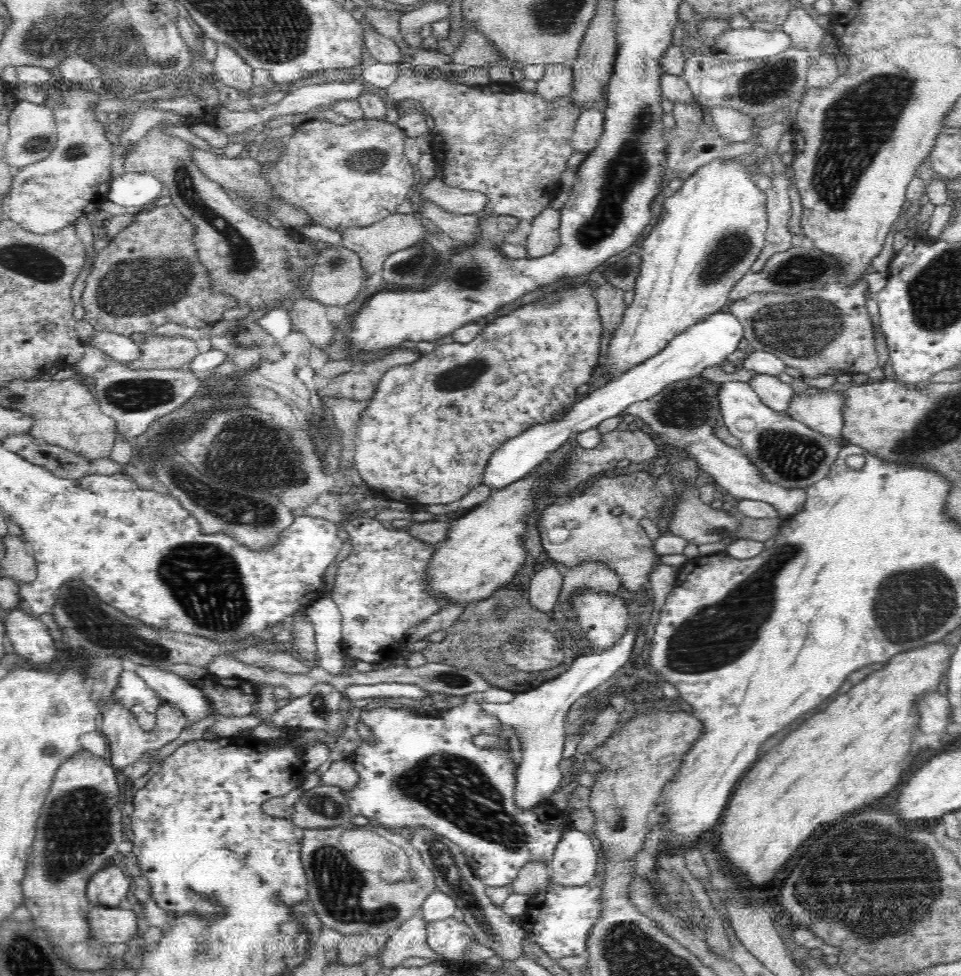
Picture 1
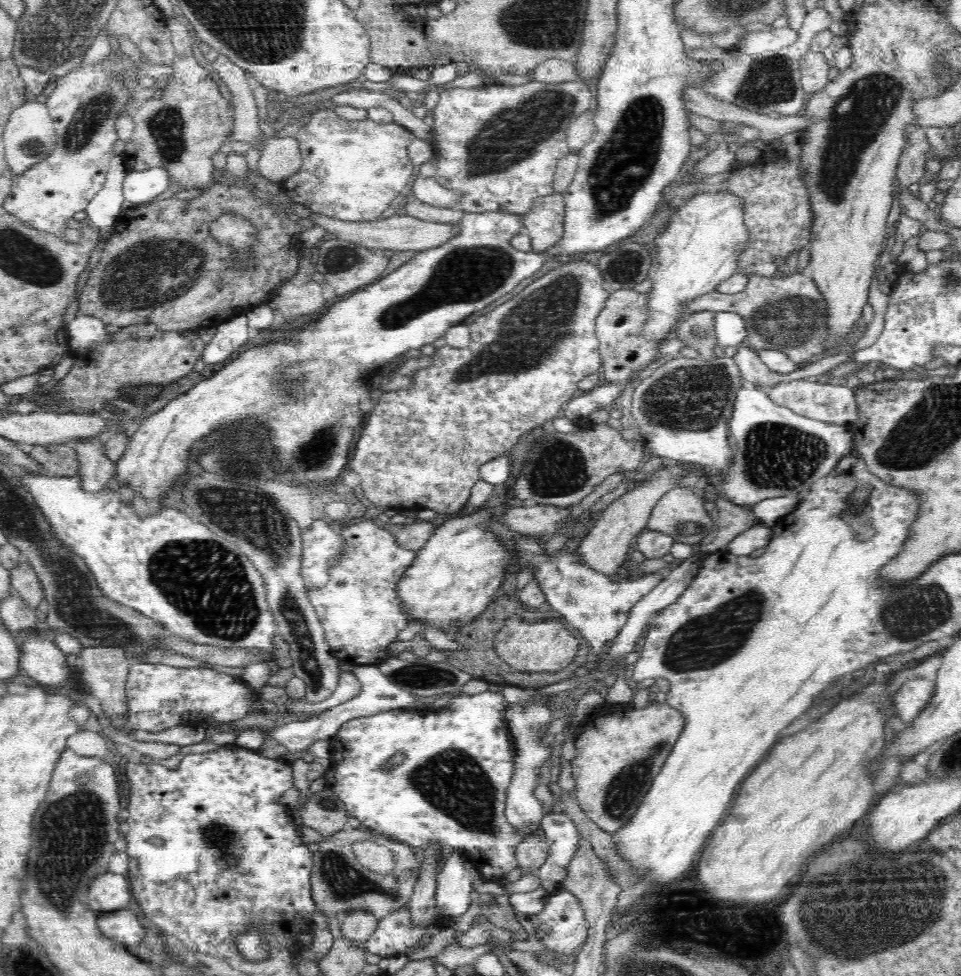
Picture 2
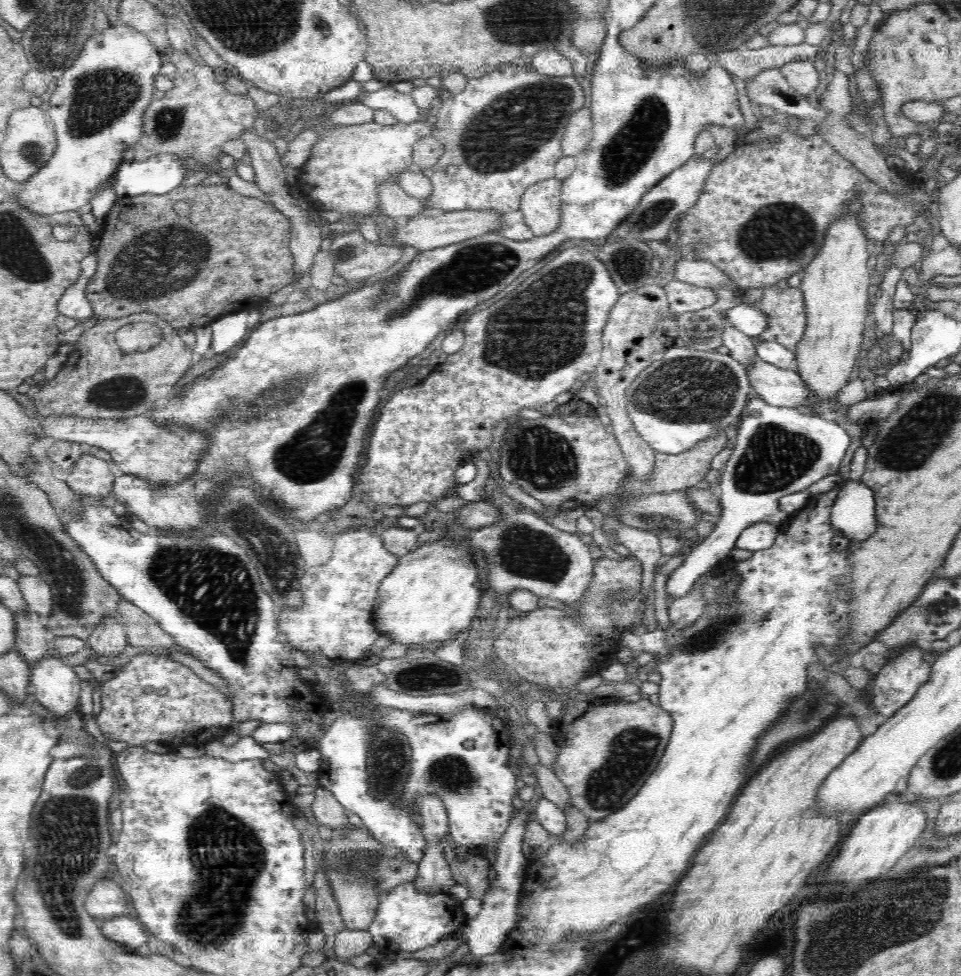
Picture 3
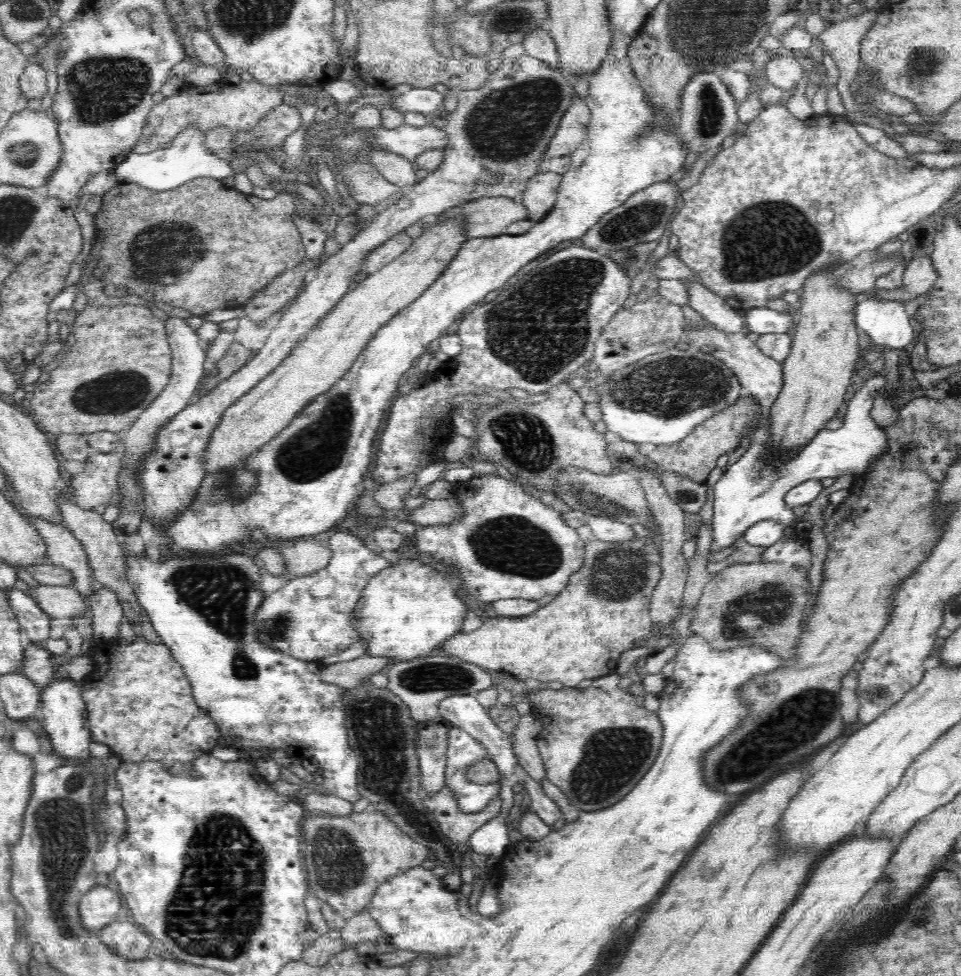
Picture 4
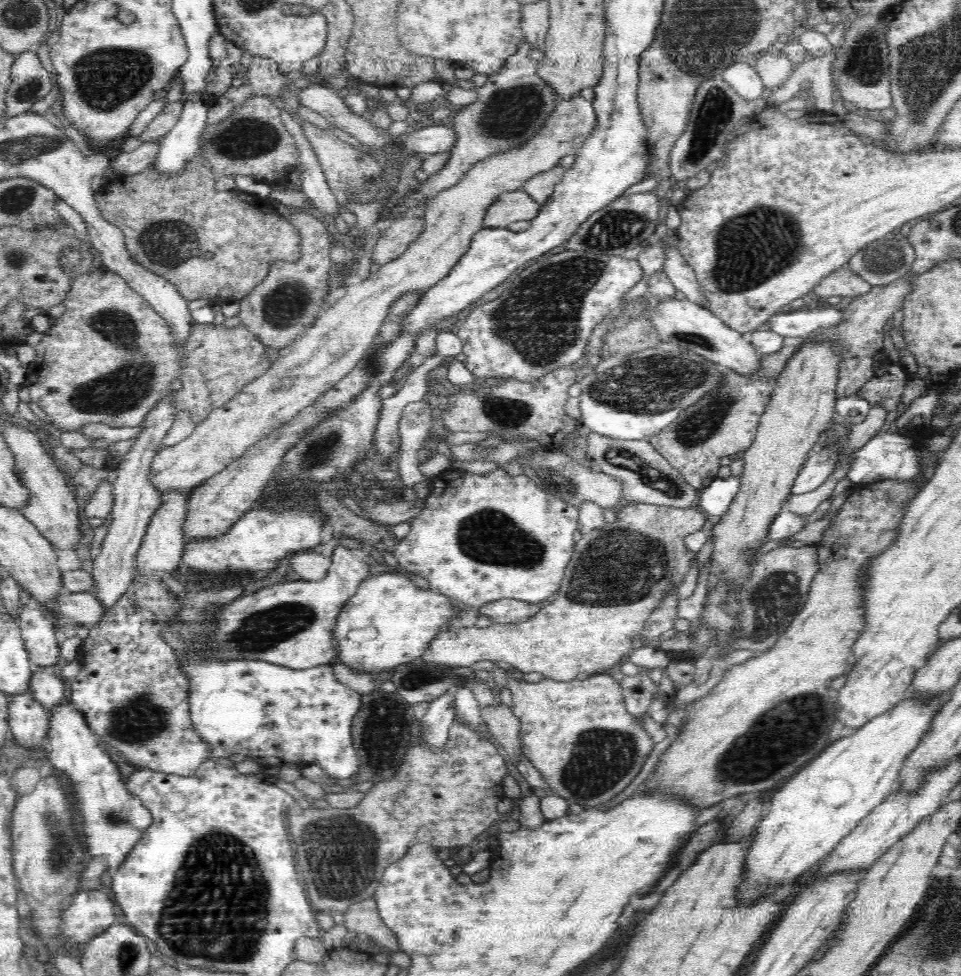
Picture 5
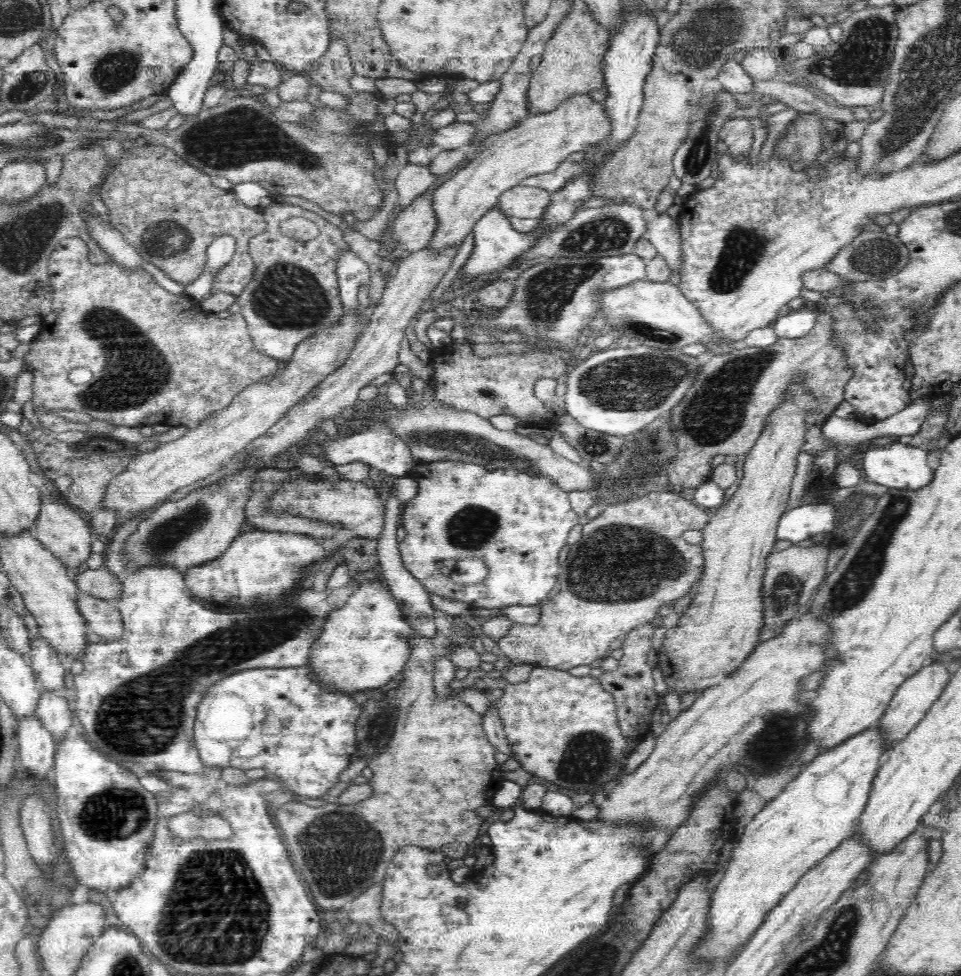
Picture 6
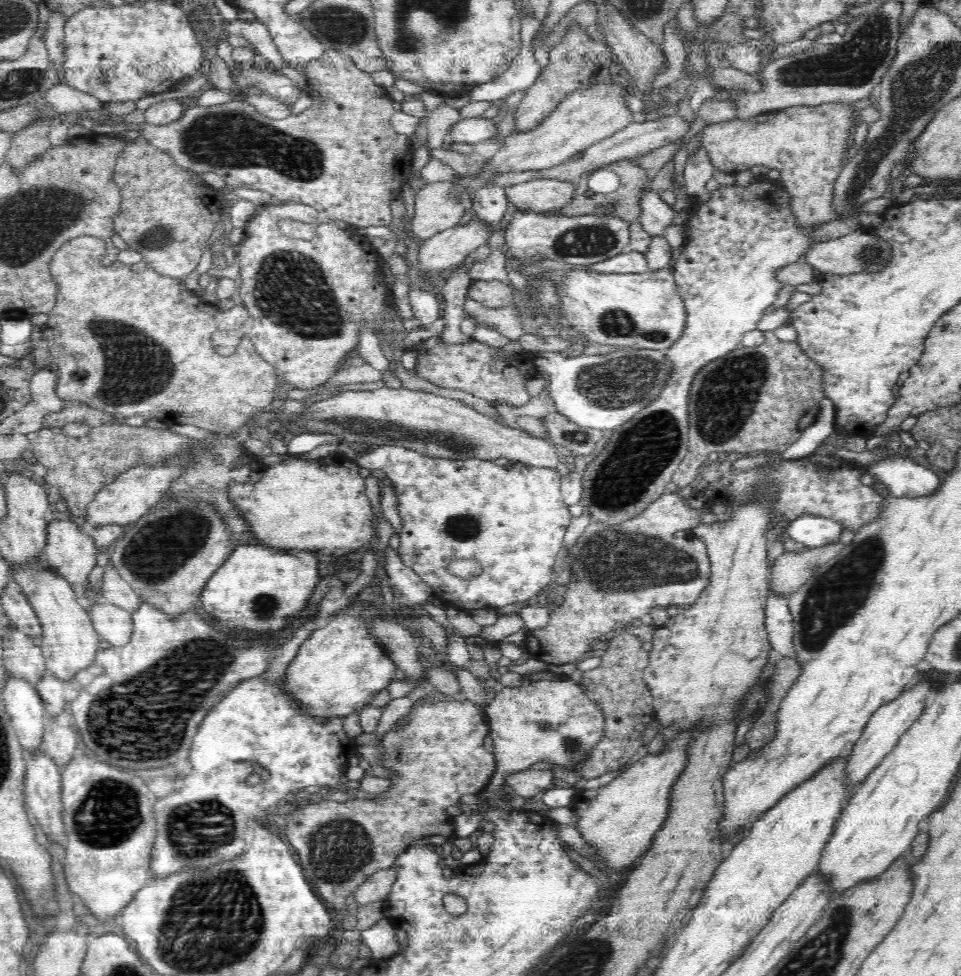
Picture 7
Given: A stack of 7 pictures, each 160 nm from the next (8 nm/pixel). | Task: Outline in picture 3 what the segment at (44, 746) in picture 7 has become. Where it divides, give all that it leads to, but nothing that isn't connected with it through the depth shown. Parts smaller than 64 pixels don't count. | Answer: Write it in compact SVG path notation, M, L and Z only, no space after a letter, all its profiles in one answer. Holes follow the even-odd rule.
M35 612L15 613L13 650L24 657L30 668L48 655L48 629L43 621L42 616Z

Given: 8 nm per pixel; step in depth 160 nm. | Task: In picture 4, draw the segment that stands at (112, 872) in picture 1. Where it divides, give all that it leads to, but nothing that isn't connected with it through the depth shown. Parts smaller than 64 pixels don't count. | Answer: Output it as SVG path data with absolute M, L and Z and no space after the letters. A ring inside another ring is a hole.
M102 885L91 888L80 900L78 912L84 929L98 932L111 922L118 921L118 912L123 912L119 891Z

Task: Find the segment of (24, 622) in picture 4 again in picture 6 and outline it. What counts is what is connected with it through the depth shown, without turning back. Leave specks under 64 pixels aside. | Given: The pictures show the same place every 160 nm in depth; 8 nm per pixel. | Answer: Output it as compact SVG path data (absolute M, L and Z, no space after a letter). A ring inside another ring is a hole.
M40 636L31 641L29 661L40 689L62 694L65 689L65 663L56 655L56 649L48 645L46 639Z

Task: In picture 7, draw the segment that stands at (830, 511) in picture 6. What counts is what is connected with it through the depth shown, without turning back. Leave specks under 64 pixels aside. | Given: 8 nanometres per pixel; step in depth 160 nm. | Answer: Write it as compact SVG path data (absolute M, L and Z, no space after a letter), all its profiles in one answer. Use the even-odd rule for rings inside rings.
M803 514L782 526L781 532L787 538L802 542L804 546L814 548L830 543L838 543L845 528L834 519L812 514Z

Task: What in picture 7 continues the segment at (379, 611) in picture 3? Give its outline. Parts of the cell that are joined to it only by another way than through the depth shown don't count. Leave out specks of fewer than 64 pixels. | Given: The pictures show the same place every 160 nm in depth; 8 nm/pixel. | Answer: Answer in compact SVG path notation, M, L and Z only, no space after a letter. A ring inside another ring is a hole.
M354 603L338 612L325 617L321 625L311 632L311 635L301 644L296 656L292 659L285 675L287 676L284 691L296 700L304 713L316 717L348 717L351 713L364 709L374 702L374 696L394 680L398 668L388 657L382 645L376 641L376 635L368 629L370 614L366 612L369 603Z

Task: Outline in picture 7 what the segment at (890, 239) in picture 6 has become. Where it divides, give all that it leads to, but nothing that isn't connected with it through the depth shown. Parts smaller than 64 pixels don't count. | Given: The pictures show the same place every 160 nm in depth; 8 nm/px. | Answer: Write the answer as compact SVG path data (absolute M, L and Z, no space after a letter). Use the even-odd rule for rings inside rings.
M863 228L842 238L816 242L806 251L804 262L818 269L821 274L876 274L884 270L893 256L892 246L888 245L888 242L872 232L866 232Z

